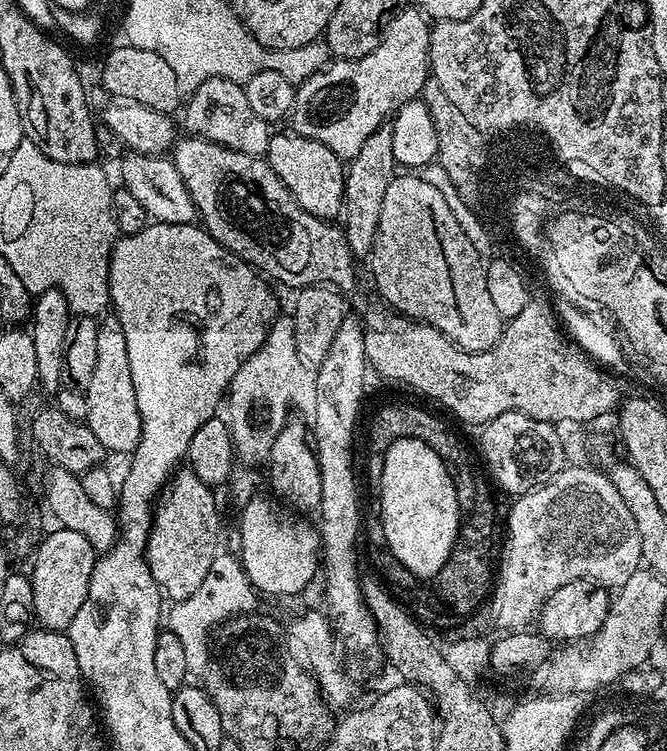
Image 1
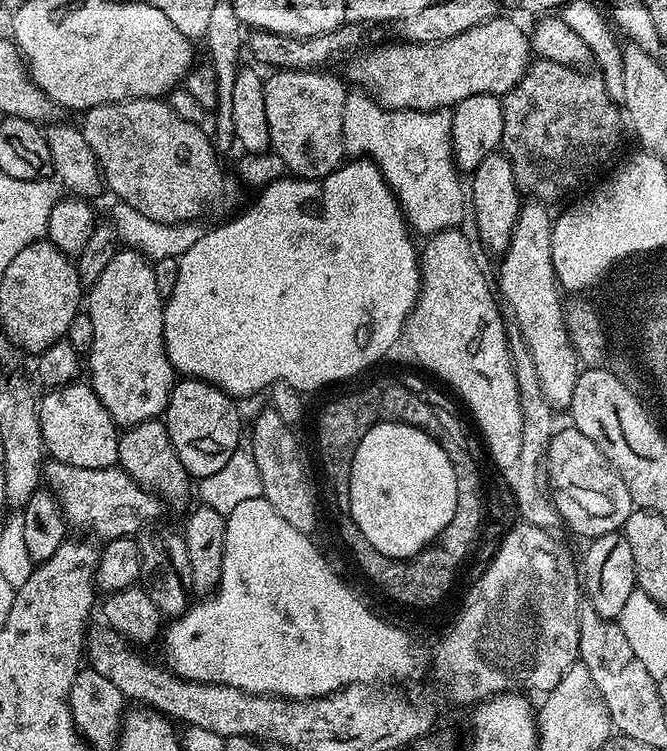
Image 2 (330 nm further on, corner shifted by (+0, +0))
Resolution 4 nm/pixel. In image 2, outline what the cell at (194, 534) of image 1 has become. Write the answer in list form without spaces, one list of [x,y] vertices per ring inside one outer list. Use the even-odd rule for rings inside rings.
[[[163,419],[147,420],[123,429],[118,442],[118,464],[127,476],[134,478],[134,482],[138,482],[146,491],[160,497],[167,507],[168,504],[172,508],[182,507],[188,500],[188,491],[193,491],[193,481],[170,442]]]

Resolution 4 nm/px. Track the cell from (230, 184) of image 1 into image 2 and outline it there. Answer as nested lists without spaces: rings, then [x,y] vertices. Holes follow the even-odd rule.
[[[163,99],[119,100],[87,109],[83,116],[82,131],[86,142],[90,150],[94,150],[107,191],[112,191],[119,203],[134,206],[138,214],[146,214],[146,218],[163,224],[200,222],[203,216],[216,216],[235,206],[237,177],[224,173],[211,135],[203,132],[200,124],[191,124],[178,118],[178,114],[174,114],[174,110]]]

